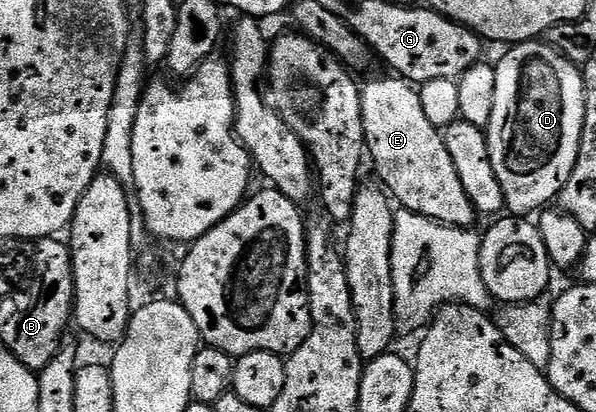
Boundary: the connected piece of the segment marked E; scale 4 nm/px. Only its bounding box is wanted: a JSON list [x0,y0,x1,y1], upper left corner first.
[360,76,478,229]

